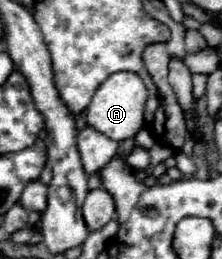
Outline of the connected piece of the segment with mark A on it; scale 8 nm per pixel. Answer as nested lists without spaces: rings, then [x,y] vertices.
[[[116,72],[112,74],[92,96],[90,106],[86,108],[86,122],[104,136],[122,142],[134,138],[144,126],[144,104],[146,104],[146,86],[134,72]]]

